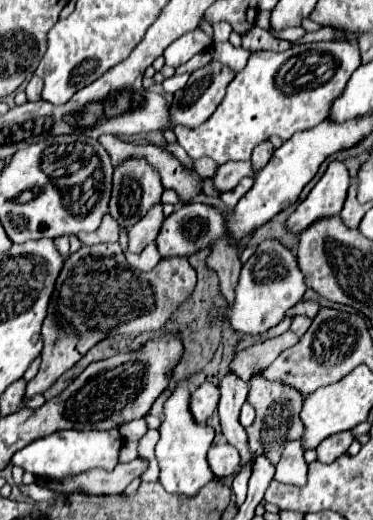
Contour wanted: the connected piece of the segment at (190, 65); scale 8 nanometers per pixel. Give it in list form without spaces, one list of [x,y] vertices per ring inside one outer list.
[[[204,51],[196,54],[192,59],[190,59],[190,61],[178,67],[175,71],[178,74],[192,73],[195,70],[204,67],[204,65],[208,65],[210,61],[212,61],[212,56],[209,51]]]

